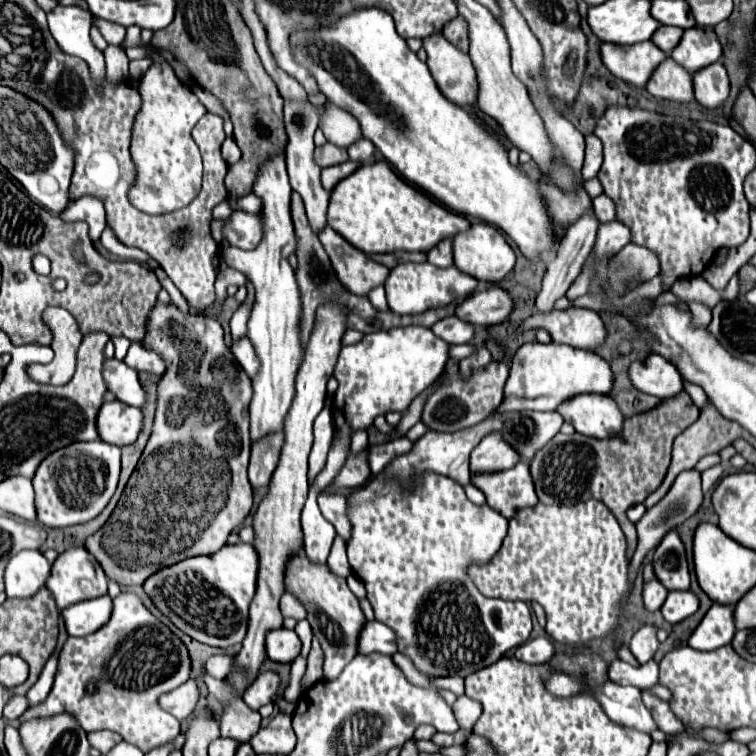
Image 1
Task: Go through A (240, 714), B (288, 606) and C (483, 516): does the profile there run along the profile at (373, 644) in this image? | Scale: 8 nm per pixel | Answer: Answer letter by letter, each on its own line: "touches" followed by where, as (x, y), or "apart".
A: apart
B: apart
C: touches (391, 629)

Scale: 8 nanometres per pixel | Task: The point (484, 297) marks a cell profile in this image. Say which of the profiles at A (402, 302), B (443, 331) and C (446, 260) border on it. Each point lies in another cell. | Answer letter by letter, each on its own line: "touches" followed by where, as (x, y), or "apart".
A: touches (469, 296)
B: touches (465, 320)
C: apart

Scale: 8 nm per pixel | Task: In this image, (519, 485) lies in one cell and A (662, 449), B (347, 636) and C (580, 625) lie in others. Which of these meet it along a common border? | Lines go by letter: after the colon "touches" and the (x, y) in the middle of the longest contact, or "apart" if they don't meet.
A: touches (533, 482)
B: apart
C: touches (523, 510)

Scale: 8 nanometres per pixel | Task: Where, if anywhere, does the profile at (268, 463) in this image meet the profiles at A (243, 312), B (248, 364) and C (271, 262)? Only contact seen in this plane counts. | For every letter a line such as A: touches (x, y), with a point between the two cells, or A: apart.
A: apart
B: apart
C: touches (267, 437)

